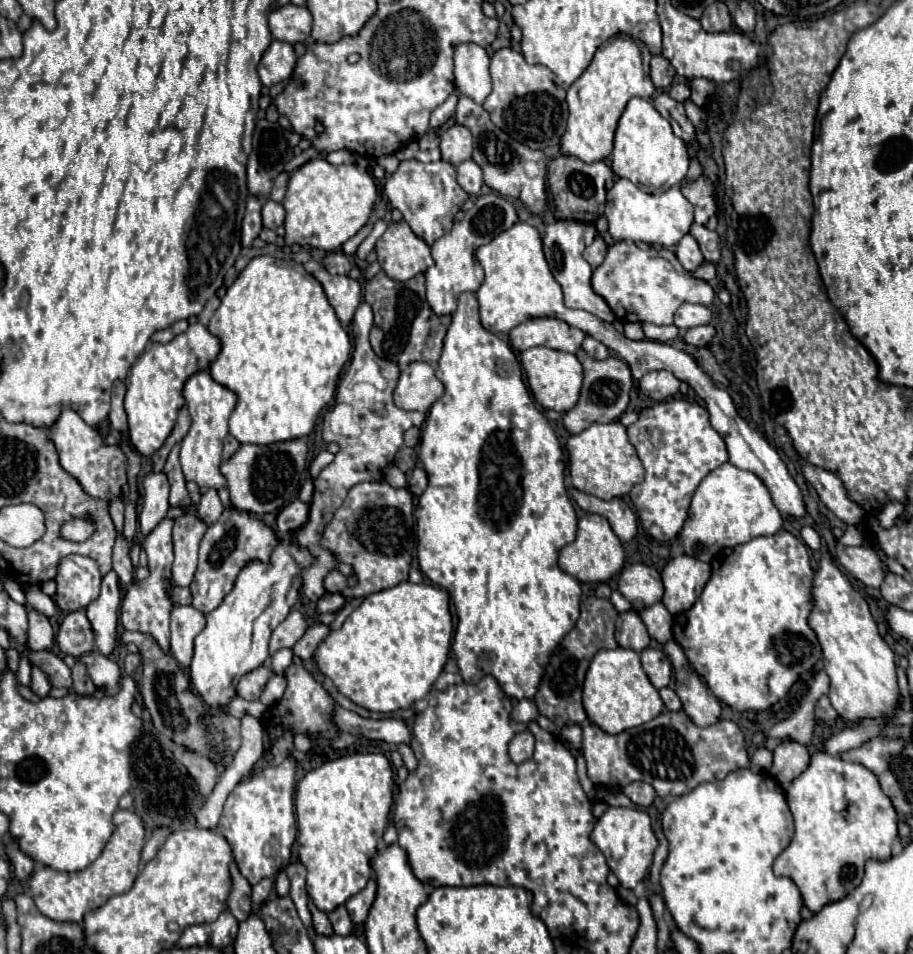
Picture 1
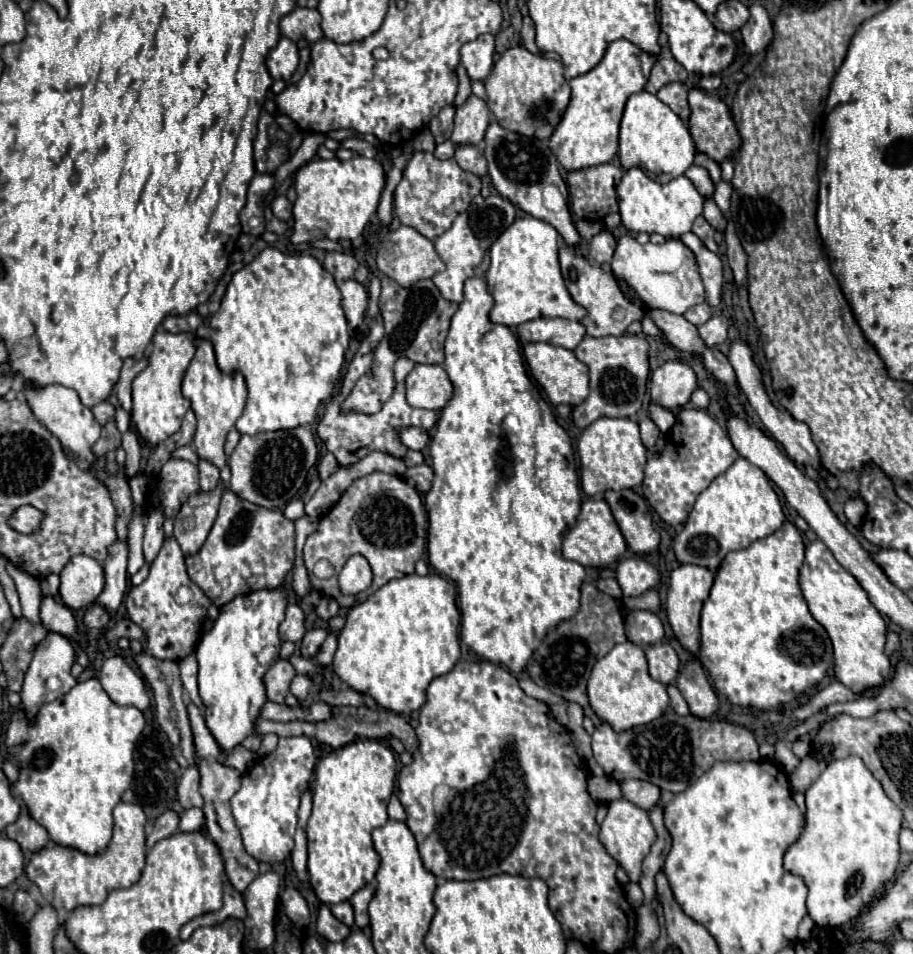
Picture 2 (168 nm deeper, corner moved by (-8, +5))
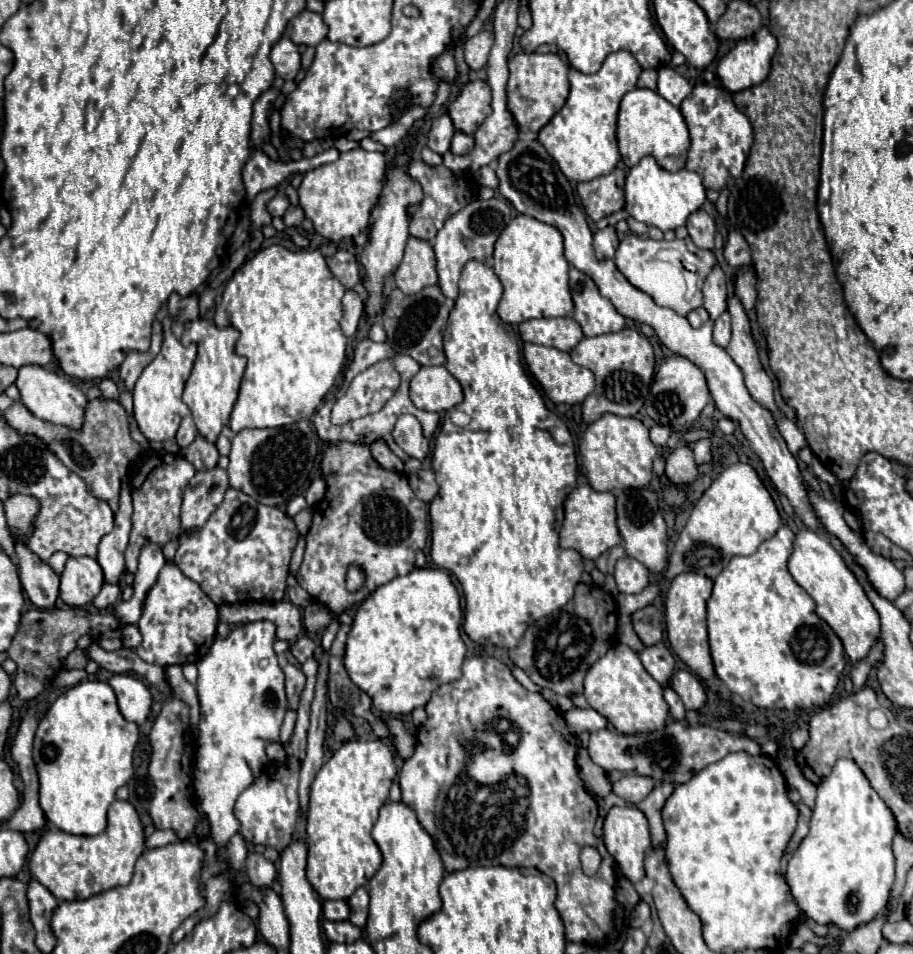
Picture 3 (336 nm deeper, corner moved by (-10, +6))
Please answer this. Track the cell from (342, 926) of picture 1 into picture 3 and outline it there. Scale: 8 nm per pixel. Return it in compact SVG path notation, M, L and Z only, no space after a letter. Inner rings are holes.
M325 900L323 902L323 916L327 920L349 920L349 906L345 900Z

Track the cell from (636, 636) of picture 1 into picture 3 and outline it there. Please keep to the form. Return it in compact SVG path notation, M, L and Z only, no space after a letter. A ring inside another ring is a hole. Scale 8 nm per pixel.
M645 606L633 614L633 628L645 646L653 646L663 638L663 612Z

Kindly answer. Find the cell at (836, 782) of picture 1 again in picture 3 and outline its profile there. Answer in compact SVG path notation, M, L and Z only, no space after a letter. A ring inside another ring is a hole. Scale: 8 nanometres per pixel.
M839 760L831 774L817 784L809 834L787 866L787 884L807 918L851 932L879 916L887 908L895 882L895 856L891 850L895 834L893 812L871 788L863 770L855 760Z

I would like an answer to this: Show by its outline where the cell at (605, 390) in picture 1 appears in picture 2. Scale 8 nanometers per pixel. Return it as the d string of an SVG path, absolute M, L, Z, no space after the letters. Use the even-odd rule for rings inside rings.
M619 335L619 337L589 337L575 347L575 357L589 367L591 393L573 409L573 421L585 429L599 417L633 417L643 403L649 377L649 343L643 335Z

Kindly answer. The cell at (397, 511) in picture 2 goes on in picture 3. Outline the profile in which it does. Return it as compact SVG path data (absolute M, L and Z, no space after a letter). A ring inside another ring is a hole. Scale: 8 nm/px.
M329 444L323 458L323 474L329 472L333 476L327 478L327 494L315 508L297 582L315 600L341 614L361 604L389 580L415 570L415 554L425 546L429 536L429 506L413 494L405 474L379 468L367 444ZM351 564L361 566L367 574L365 586L355 594L343 590L343 574Z

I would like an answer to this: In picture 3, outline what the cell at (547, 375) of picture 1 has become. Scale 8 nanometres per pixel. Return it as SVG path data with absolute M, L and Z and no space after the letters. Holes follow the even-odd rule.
M525 344L523 346L523 356L525 356L529 372L537 378L537 382L543 386L543 392L547 394L547 398L553 400L555 404L559 404L559 402L579 404L595 388L593 374L587 368L575 364L571 360L571 356L563 350L557 350L557 348L551 348L551 346L539 346L539 344Z

